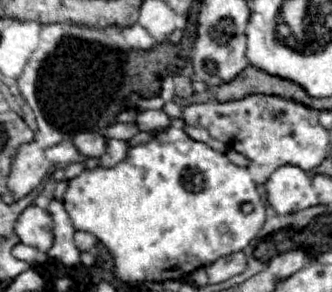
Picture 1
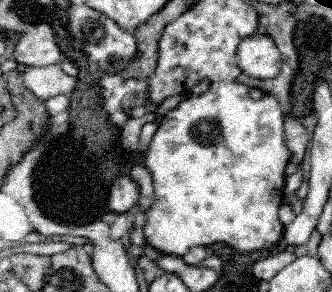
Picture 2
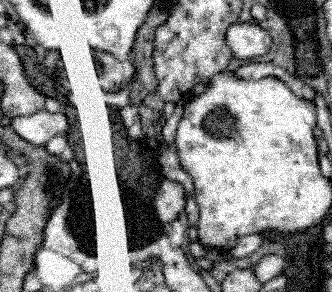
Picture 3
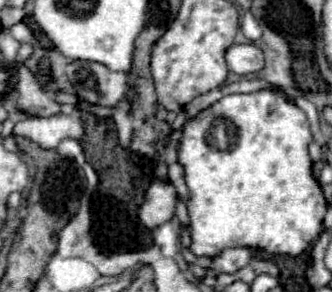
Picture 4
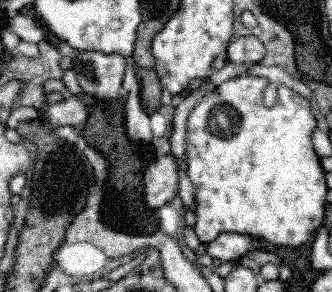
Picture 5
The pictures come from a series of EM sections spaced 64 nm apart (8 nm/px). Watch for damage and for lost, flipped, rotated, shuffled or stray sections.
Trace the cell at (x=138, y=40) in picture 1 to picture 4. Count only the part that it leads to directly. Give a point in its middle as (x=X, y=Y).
(x=71, y=148)

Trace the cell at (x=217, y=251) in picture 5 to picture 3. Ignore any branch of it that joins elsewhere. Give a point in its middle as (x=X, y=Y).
(x=247, y=247)

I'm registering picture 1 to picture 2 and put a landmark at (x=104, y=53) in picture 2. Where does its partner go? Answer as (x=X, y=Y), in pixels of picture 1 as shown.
(x=213, y=57)

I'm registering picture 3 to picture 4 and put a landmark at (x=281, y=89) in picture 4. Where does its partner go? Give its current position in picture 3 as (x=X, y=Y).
(x=289, y=75)

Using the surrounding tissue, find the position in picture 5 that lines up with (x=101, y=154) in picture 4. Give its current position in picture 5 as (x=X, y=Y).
(x=100, y=144)

